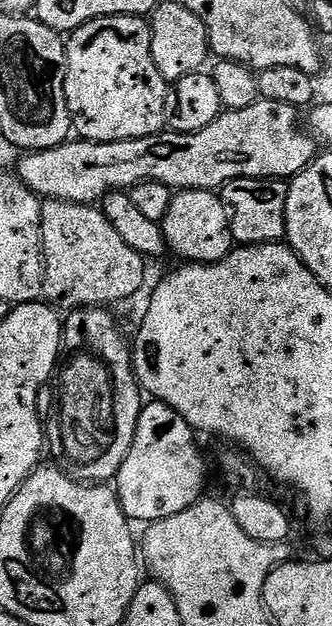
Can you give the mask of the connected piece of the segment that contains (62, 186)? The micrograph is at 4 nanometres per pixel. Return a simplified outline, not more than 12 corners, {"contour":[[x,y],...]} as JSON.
{"contour":[[260,98],[192,136],[75,138],[20,155],[40,198],[94,205],[156,180],[294,178],[316,141]]}

